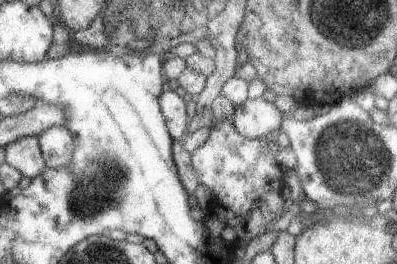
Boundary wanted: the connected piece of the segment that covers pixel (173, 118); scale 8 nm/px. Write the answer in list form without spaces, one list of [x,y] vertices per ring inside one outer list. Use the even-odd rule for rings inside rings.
[[[167,90],[160,95],[158,101],[159,111],[166,125],[168,136],[172,141],[180,141],[186,134],[188,118],[185,112],[185,102],[181,93]]]

